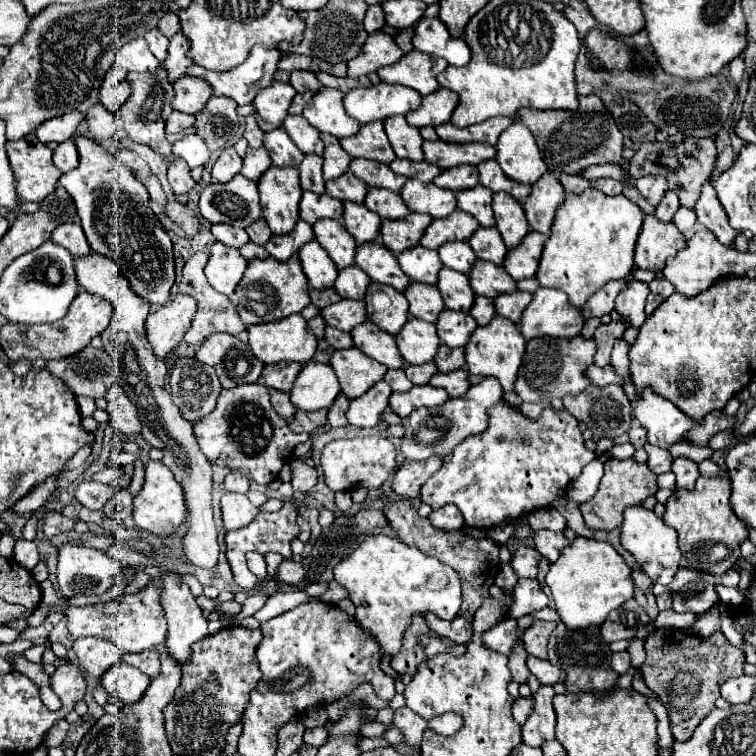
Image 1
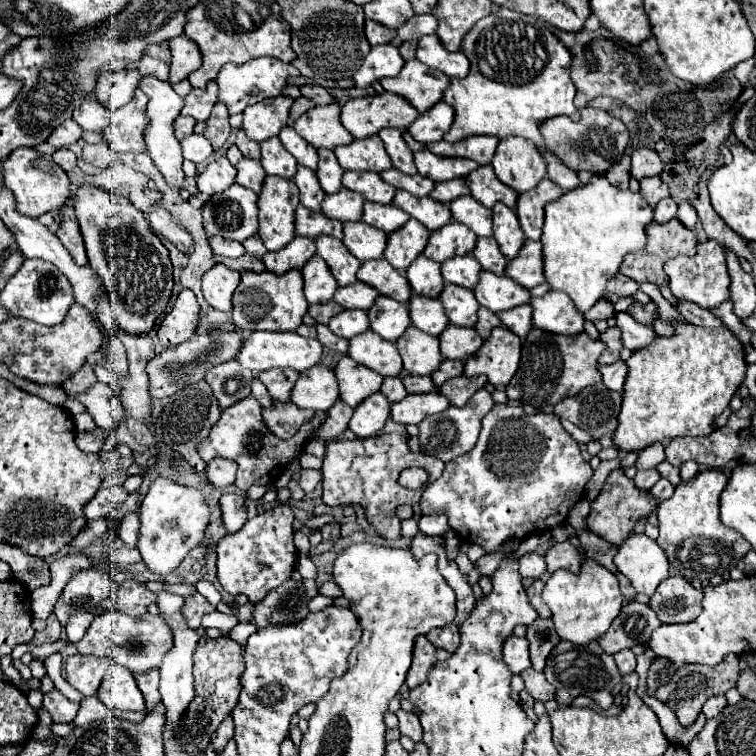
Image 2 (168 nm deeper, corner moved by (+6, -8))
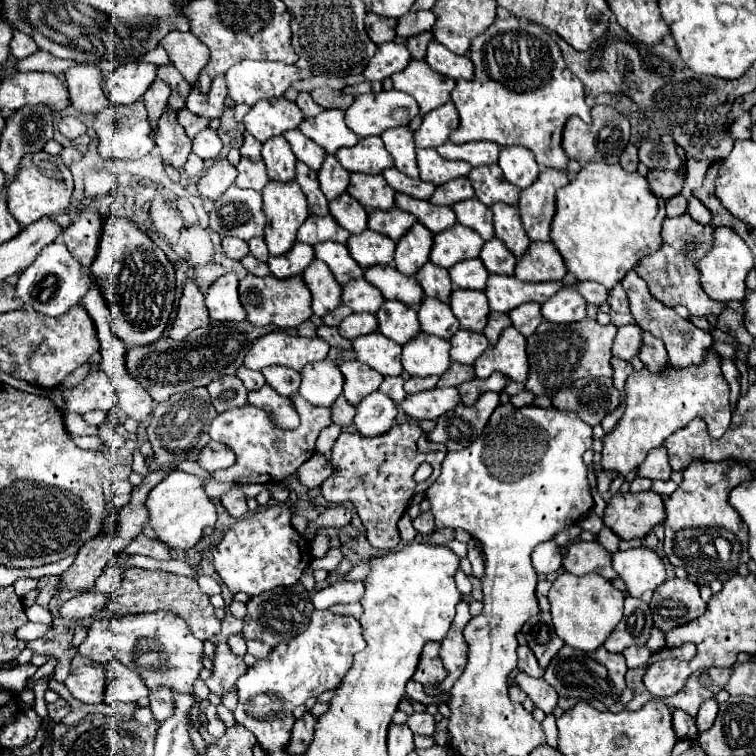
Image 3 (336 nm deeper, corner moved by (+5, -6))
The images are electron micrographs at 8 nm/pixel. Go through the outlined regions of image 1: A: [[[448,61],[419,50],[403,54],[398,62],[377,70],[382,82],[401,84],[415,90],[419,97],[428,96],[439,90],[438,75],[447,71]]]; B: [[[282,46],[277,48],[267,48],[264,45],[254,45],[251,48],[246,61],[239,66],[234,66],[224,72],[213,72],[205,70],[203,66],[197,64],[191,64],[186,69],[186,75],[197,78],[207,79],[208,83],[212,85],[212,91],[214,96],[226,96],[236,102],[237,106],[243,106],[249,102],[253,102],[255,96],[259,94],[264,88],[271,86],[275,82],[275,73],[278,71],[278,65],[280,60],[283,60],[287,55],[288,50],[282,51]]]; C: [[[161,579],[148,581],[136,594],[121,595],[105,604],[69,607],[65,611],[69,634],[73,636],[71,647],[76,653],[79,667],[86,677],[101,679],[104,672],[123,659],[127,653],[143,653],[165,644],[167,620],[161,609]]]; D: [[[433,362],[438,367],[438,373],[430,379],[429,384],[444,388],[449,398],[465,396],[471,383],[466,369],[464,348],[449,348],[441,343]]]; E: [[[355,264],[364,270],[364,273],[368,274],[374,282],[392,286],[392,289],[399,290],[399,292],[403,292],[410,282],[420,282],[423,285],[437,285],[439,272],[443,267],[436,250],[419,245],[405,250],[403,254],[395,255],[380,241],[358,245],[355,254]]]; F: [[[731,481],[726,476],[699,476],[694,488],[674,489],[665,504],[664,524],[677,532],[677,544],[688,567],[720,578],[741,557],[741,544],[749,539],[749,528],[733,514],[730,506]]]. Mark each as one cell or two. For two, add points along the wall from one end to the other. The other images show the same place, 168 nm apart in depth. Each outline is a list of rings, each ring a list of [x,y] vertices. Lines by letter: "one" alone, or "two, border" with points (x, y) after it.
A: one
B: one
C: two, border (74, 639), (85, 636), (101, 637), (114, 644), (123, 654)
D: two, border (465, 368), (460, 367), (450, 371), (438, 372)
E: two, border (397, 255), (400, 268), (411, 281)
F: one

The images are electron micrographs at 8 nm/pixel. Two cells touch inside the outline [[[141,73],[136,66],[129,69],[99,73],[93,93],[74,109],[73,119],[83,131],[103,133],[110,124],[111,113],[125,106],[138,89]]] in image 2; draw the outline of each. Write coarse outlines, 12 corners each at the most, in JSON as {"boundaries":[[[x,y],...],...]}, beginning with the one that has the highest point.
{"boundaries":[[[106,70],[93,95],[108,112],[132,101],[141,73]],[[93,93],[74,109],[73,119],[83,131],[103,133],[111,113]]]}

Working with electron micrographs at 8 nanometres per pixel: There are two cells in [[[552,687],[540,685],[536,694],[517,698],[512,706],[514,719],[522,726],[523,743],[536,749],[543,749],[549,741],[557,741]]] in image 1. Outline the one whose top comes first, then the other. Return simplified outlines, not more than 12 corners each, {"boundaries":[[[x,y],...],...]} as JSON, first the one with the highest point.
{"boundaries":[[[553,686],[533,694],[522,726],[523,743],[536,749],[556,739]],[[533,695],[519,697],[512,706],[512,715],[524,726],[532,713]]]}

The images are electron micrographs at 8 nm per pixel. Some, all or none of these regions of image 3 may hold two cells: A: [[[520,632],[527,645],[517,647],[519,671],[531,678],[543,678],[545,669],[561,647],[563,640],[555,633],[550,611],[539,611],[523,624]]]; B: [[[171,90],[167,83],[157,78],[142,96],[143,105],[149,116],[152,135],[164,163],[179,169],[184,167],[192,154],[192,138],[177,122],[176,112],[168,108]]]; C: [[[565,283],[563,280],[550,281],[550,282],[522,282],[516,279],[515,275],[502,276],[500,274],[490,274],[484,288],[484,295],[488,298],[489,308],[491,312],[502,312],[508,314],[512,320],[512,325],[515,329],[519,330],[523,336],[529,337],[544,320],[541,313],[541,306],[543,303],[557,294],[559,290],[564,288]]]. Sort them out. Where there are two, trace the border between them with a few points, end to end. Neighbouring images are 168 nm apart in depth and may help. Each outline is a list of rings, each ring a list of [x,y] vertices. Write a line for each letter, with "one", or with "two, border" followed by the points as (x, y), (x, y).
A: two, border (528, 645), (534, 658), (544, 669)
B: two, border (167, 106), (159, 117), (153, 136)
C: two, border (541, 305), (537, 302), (525, 302), (507, 313)

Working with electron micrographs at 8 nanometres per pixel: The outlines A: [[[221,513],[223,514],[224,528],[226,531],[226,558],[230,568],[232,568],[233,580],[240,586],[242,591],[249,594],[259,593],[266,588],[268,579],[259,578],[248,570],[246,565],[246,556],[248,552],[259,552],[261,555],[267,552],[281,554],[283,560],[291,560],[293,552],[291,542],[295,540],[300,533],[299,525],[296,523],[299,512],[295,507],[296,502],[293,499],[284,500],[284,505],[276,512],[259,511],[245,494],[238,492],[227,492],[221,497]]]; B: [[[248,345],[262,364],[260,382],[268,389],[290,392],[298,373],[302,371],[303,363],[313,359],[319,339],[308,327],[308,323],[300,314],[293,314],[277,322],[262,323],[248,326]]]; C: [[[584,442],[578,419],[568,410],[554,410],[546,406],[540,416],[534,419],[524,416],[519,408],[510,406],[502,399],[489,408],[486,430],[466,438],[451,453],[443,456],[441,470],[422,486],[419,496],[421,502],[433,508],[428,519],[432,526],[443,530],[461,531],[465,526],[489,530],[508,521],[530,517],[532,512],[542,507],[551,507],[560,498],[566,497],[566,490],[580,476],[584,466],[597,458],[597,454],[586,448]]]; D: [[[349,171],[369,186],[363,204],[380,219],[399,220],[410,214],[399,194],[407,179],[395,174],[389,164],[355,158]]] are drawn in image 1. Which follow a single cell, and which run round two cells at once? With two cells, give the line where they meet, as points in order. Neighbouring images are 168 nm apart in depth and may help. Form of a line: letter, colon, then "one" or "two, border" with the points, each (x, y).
A: two, border (258, 510), (248, 523), (237, 529), (227, 531)
B: two, border (302, 363), (283, 360), (265, 365)
C: two, border (433, 510), (445, 503), (452, 503), (459, 510), (465, 525)
D: two, border (369, 188), (379, 187), (399, 192)

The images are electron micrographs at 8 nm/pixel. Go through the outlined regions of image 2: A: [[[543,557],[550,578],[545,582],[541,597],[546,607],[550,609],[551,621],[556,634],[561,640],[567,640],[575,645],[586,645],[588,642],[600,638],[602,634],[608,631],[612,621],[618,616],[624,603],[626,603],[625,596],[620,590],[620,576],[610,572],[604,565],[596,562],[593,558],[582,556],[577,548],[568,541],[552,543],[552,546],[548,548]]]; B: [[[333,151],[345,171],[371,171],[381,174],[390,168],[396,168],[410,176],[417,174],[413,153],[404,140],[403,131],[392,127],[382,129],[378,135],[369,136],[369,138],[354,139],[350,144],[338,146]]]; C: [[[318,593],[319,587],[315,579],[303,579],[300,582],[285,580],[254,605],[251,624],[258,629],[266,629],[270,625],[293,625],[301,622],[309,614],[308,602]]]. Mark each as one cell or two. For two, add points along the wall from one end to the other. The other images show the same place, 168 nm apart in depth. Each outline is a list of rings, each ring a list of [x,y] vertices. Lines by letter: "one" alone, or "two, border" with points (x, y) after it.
A: two, border (582, 556), (580, 559), (580, 569), (577, 572), (558, 568), (550, 573)
B: two, border (376, 135), (380, 138), (393, 167)
C: one

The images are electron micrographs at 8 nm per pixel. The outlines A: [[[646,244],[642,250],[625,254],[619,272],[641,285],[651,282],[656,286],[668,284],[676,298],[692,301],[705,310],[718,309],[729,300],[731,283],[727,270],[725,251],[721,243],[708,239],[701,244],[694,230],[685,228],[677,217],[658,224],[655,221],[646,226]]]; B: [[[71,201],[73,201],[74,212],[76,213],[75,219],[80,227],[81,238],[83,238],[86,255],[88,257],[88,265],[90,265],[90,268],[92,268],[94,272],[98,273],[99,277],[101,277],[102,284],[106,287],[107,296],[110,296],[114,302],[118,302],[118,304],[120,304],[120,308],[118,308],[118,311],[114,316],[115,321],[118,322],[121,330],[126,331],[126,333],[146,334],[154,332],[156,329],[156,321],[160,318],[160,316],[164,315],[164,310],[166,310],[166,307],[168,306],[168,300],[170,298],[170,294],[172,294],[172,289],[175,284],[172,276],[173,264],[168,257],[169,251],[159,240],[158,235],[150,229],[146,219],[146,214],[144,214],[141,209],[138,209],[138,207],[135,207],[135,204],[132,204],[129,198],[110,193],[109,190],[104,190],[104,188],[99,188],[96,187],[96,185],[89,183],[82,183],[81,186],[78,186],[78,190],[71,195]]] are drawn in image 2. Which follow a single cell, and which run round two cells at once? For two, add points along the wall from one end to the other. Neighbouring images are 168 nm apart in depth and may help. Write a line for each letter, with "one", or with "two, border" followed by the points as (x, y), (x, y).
A: two, border (698, 242), (695, 252), (691, 255), (677, 255), (670, 258), (663, 265), (668, 283)
B: one

